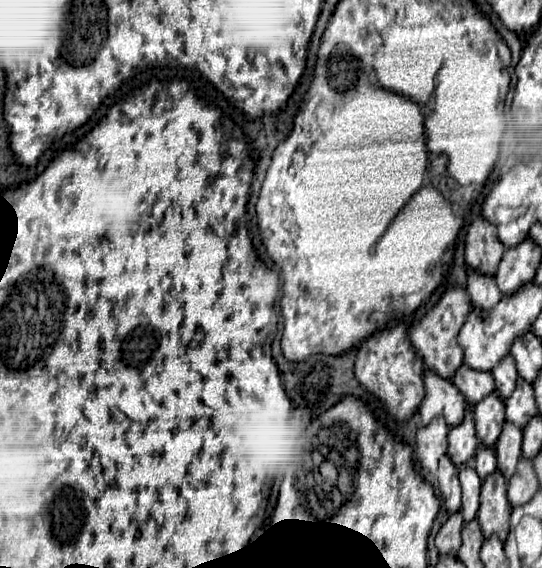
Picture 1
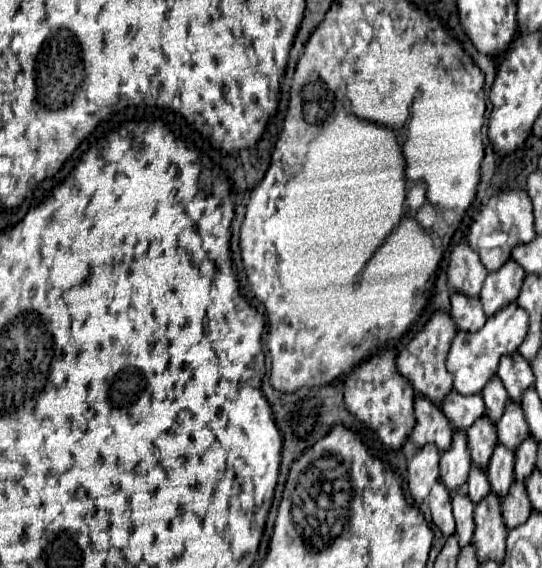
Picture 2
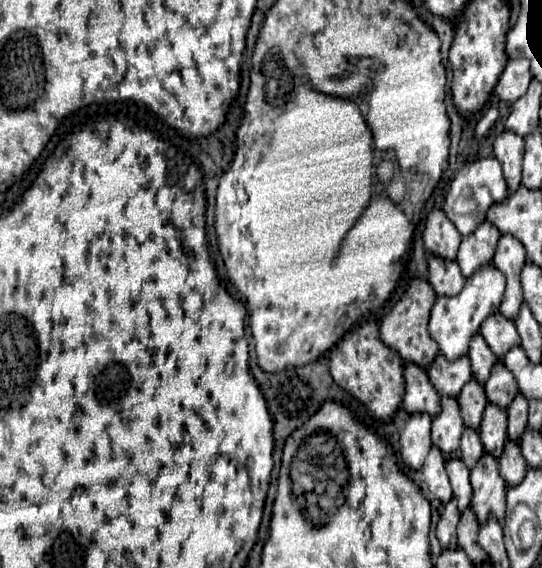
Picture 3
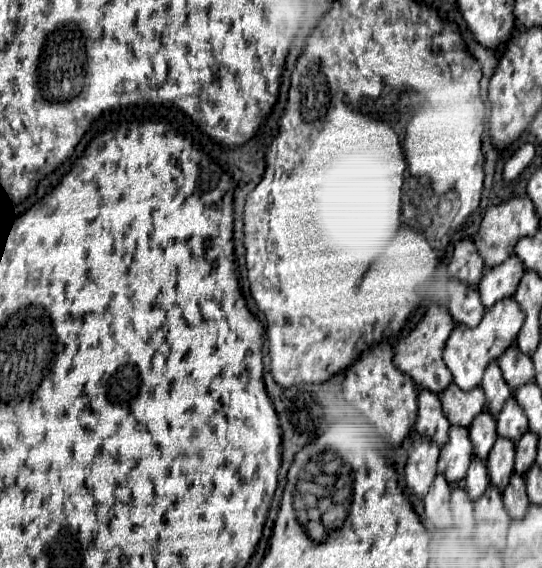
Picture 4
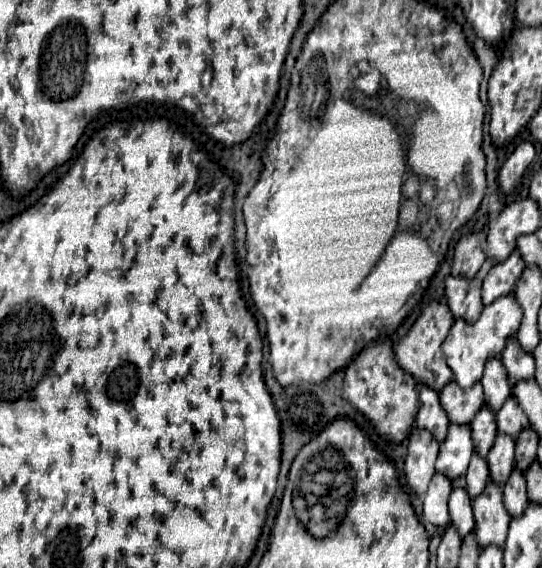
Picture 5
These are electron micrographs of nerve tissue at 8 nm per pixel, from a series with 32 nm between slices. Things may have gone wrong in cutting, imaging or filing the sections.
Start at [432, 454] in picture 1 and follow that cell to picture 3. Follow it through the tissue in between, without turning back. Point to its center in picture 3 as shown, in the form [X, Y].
[416, 438]

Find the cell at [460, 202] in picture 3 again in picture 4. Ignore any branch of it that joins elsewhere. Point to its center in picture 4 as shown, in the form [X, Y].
[502, 227]

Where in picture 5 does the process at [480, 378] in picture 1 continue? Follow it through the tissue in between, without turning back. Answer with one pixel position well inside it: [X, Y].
[461, 406]

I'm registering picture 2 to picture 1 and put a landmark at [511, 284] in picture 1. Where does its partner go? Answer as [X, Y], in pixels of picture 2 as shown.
[496, 310]

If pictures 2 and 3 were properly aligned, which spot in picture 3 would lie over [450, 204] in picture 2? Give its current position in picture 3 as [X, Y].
[420, 173]

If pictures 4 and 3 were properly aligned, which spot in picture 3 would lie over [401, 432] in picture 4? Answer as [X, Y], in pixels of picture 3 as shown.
[391, 404]

